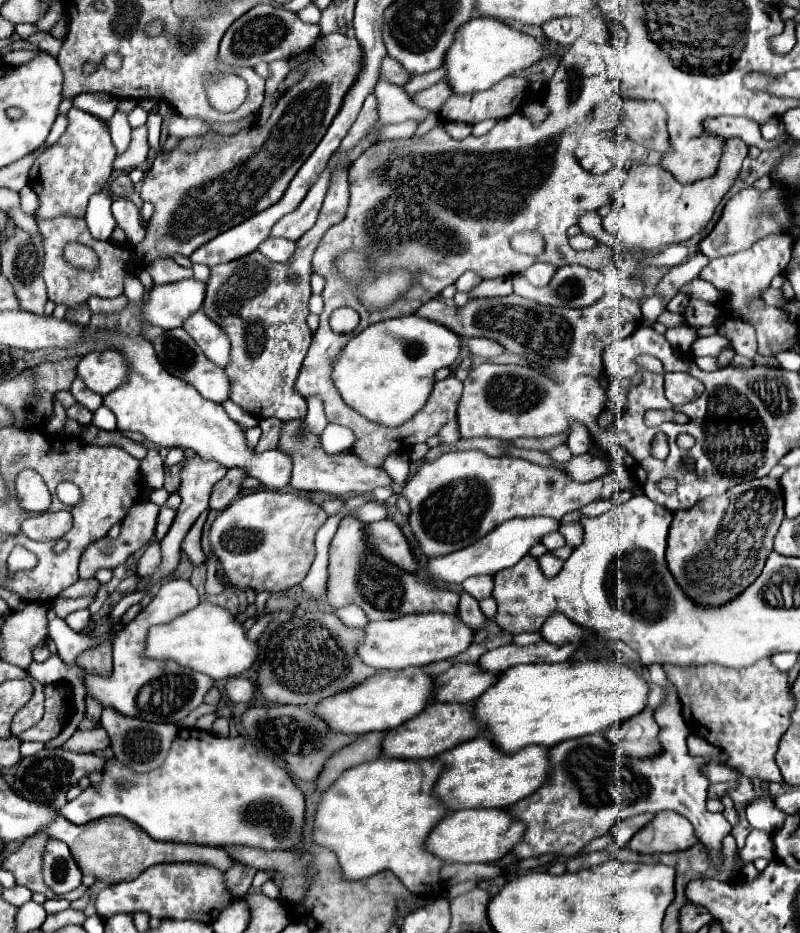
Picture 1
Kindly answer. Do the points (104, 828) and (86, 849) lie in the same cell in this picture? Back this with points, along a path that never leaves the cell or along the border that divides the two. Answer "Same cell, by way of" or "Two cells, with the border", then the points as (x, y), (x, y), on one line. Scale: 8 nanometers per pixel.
Same cell, by way of (93, 839)

